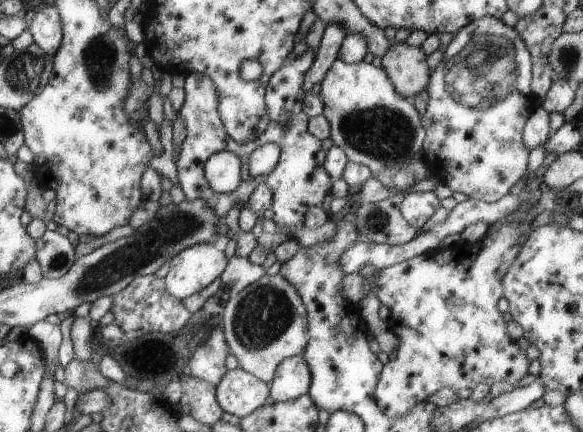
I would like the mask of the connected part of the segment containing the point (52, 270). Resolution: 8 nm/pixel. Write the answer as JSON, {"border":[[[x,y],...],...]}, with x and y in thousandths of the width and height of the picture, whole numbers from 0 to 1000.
{"border":[[[79,532],[62,556],[62,602],[70,613],[75,644],[96,646],[113,637],[130,602],[123,560],[103,535]]]}

